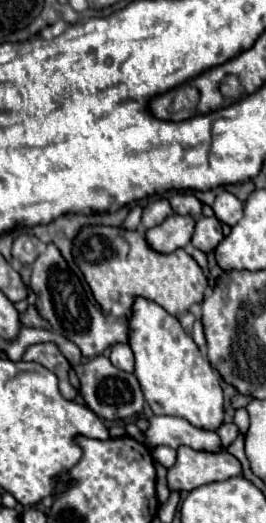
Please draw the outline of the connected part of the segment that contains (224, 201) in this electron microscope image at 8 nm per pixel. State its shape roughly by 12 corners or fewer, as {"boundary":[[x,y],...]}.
{"boundary":[[218,193],[212,209],[222,223],[234,227],[244,215],[242,201]]}

